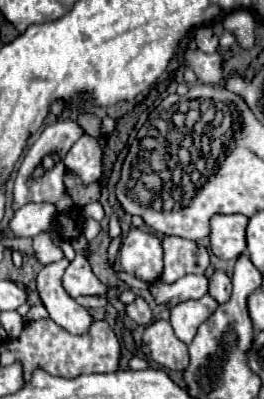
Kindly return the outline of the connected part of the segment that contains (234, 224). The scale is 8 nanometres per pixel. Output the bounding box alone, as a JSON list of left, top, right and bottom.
[211,215,245,261]

